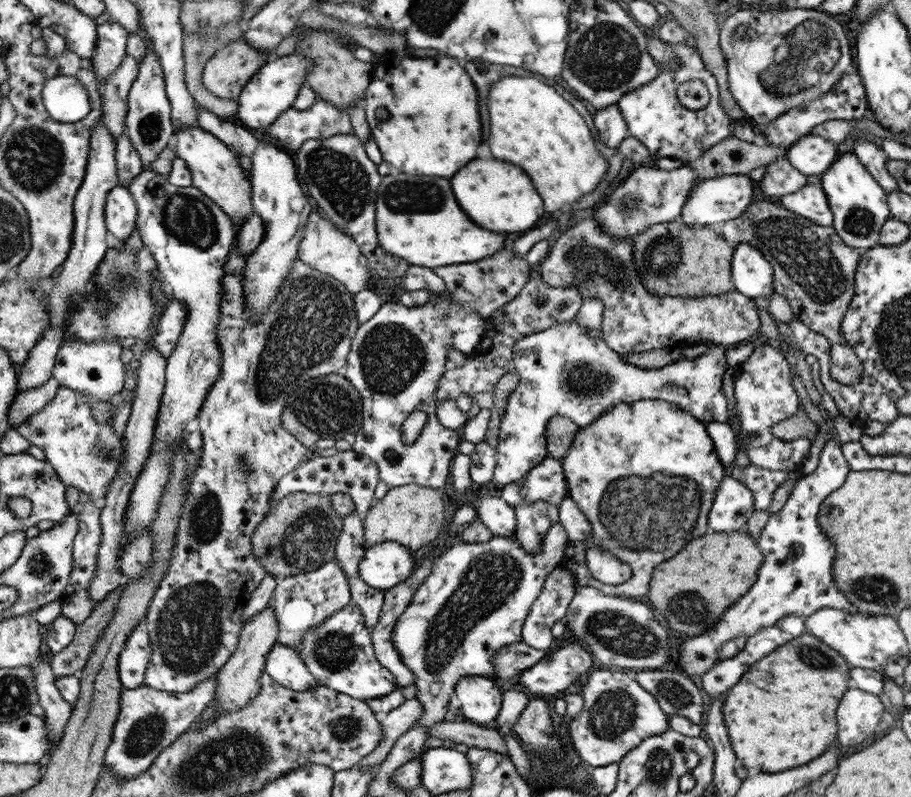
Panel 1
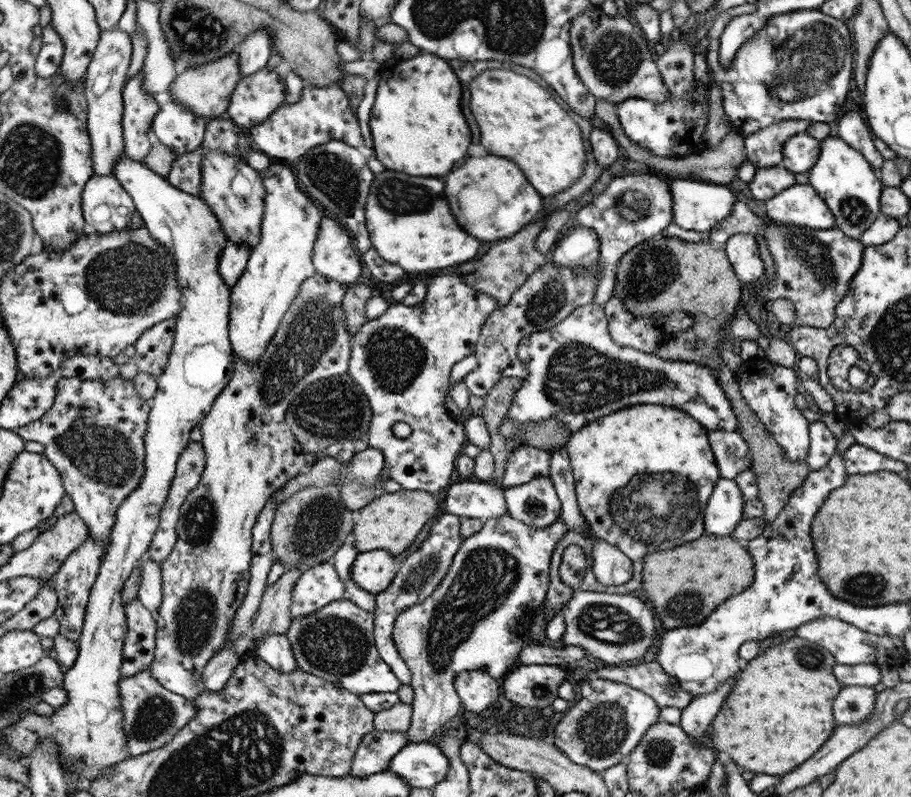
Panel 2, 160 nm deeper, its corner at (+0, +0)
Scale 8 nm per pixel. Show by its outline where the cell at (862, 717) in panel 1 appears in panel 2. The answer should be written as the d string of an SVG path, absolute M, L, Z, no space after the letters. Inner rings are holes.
M845 686L834 700L834 718L840 724L860 726L864 724L872 712L876 710L875 700L878 693L874 688L861 686Z

